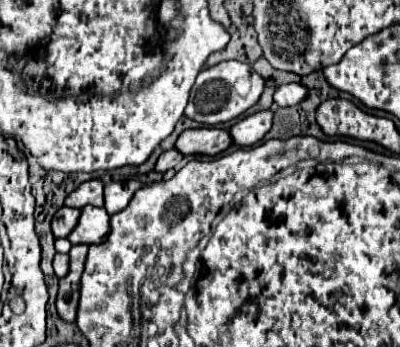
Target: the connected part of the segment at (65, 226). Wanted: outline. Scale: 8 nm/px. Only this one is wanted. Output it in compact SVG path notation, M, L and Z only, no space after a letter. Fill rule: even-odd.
M60 207L52 219L52 233L54 237L68 237L72 233L72 229L76 227L78 223L78 217L80 217L80 211L78 209L72 209L72 207Z

